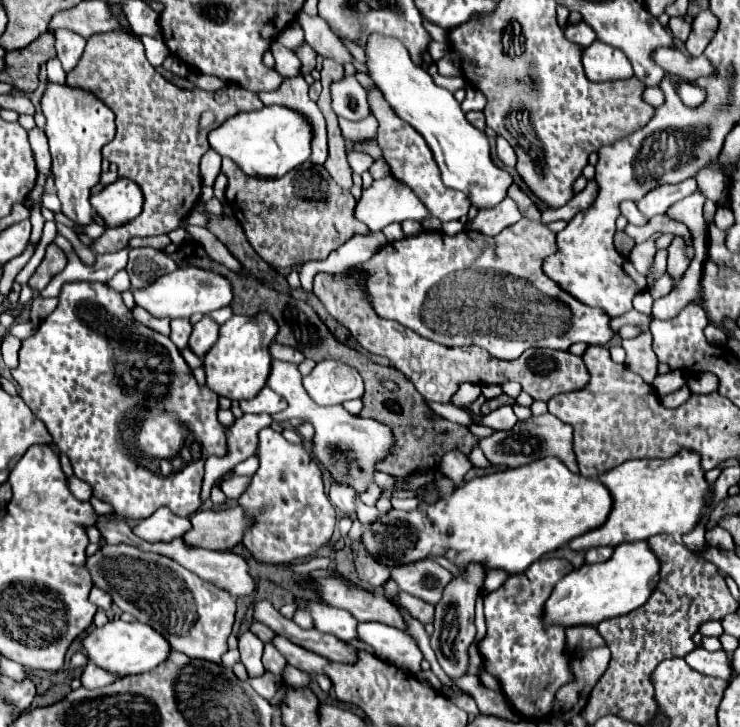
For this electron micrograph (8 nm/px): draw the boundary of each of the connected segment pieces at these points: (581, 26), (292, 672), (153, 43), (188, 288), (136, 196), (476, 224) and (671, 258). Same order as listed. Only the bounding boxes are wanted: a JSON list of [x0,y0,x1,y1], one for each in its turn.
[[564,21,596,47],[282,665,310,687],[141,36,170,67],[134,267,232,319],[90,177,144,227],[468,197,522,235],[668,237,688,281]]

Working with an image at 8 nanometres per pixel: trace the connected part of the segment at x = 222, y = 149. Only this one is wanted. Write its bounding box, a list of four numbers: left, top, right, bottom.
[208,105,312,179]

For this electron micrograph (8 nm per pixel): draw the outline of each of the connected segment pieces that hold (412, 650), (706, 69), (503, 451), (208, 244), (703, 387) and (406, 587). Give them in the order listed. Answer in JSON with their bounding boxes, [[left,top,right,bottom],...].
[[356,623,422,675],[652,45,712,79],[480,413,576,469],[186,225,240,269],[686,372,719,394],[390,559,452,605]]

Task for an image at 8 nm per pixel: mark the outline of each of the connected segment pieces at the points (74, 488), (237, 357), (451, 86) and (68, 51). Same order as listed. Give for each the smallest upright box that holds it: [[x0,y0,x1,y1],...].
[[66,477,92,501],[204,313,278,401],[430,65,468,91],[54,29,86,73]]

